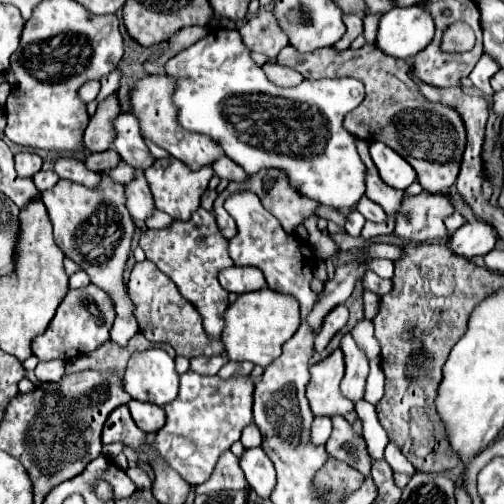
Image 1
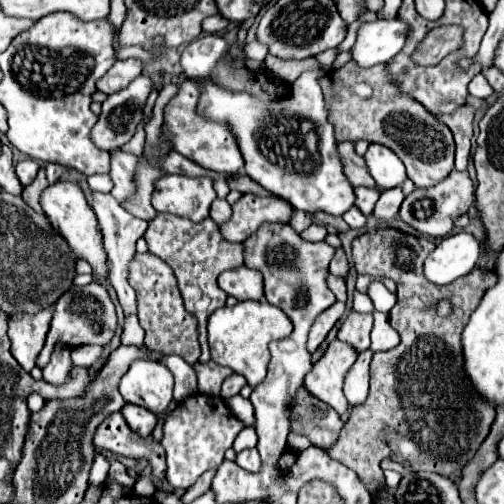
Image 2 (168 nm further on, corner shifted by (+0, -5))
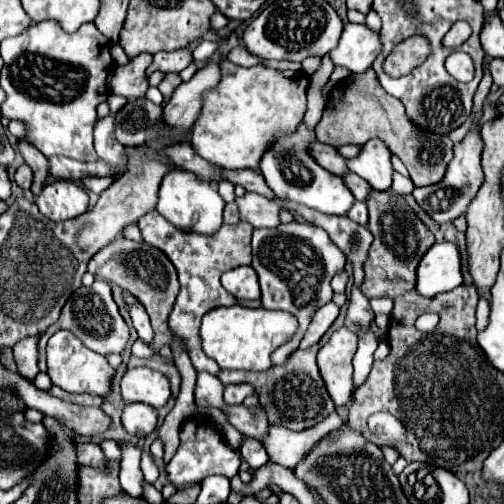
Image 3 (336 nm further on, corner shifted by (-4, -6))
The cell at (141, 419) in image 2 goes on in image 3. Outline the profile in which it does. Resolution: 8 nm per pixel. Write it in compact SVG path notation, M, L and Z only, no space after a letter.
M128 403L124 413L122 413L122 425L130 435L136 437L146 437L150 435L156 425L156 411L150 405L142 405L142 403Z

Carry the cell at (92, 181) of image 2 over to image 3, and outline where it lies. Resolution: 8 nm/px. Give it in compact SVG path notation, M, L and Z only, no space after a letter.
M86 177L82 179L82 187L92 191L92 193L102 193L104 189L108 189L112 185L112 177Z

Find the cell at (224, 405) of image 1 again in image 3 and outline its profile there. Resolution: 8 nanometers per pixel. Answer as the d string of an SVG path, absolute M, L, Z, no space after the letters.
M208 417L200 419L188 419L182 429L180 429L180 447L178 453L172 457L172 461L166 465L170 481L180 487L180 485L190 485L190 483L200 483L208 475L224 475L224 477L234 477L240 467L240 455L224 443L220 433L210 425L212 421Z

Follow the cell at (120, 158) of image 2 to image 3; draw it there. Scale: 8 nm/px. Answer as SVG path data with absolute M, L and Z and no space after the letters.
M114 113L108 117L102 117L94 125L94 149L100 159L104 159L110 165L122 167L124 165L124 149L118 139L114 139Z

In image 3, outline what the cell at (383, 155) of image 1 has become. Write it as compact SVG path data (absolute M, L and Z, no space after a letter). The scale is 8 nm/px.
M378 139L366 141L356 157L346 159L346 165L350 167L352 173L366 179L372 189L386 191L392 185L394 169L390 163L390 149Z

